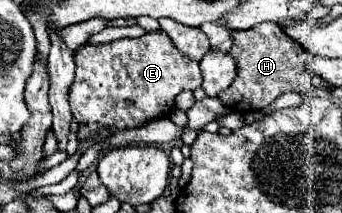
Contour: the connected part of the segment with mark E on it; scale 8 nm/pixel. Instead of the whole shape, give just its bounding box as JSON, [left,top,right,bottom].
[70,30,202,142]

